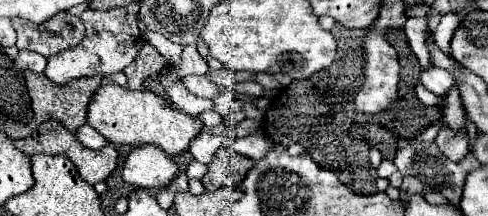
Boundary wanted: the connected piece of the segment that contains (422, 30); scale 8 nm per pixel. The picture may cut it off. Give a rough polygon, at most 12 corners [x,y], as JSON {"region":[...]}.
{"region":[[426,18],[404,24],[406,40],[422,68],[430,66]]}

